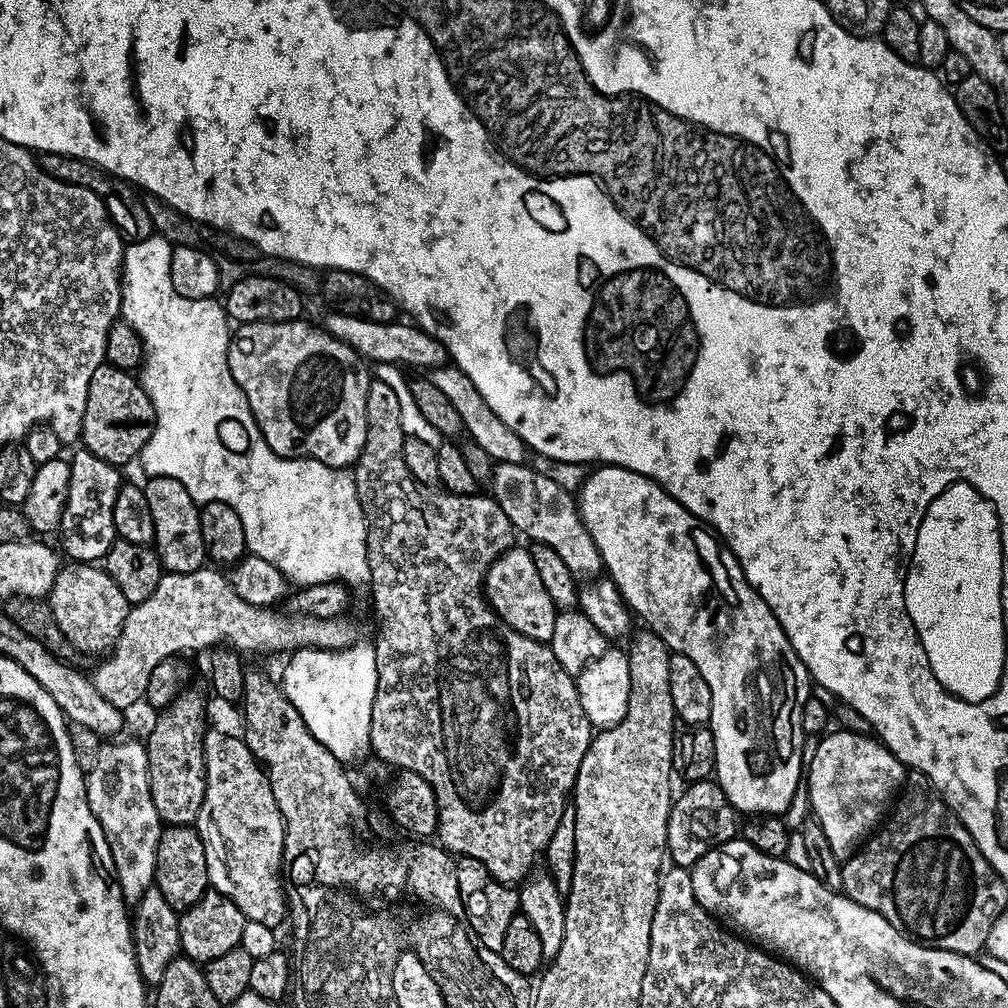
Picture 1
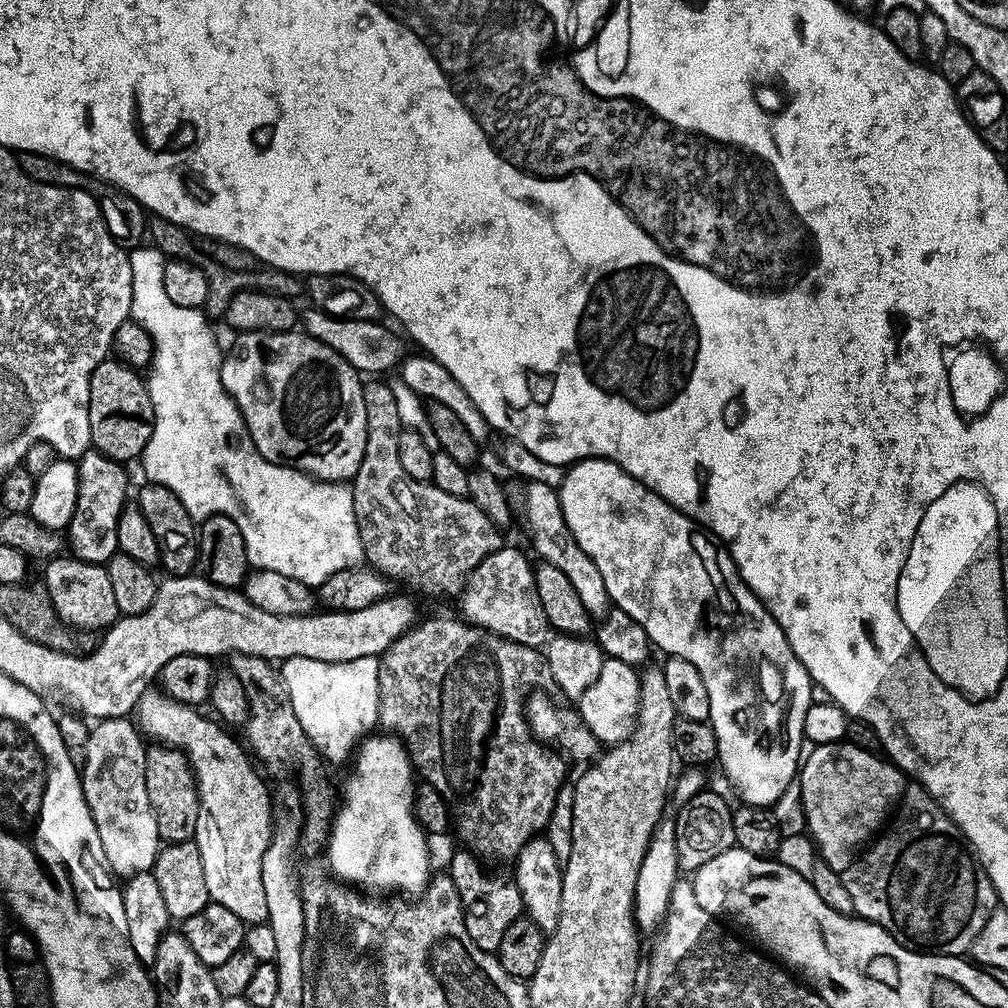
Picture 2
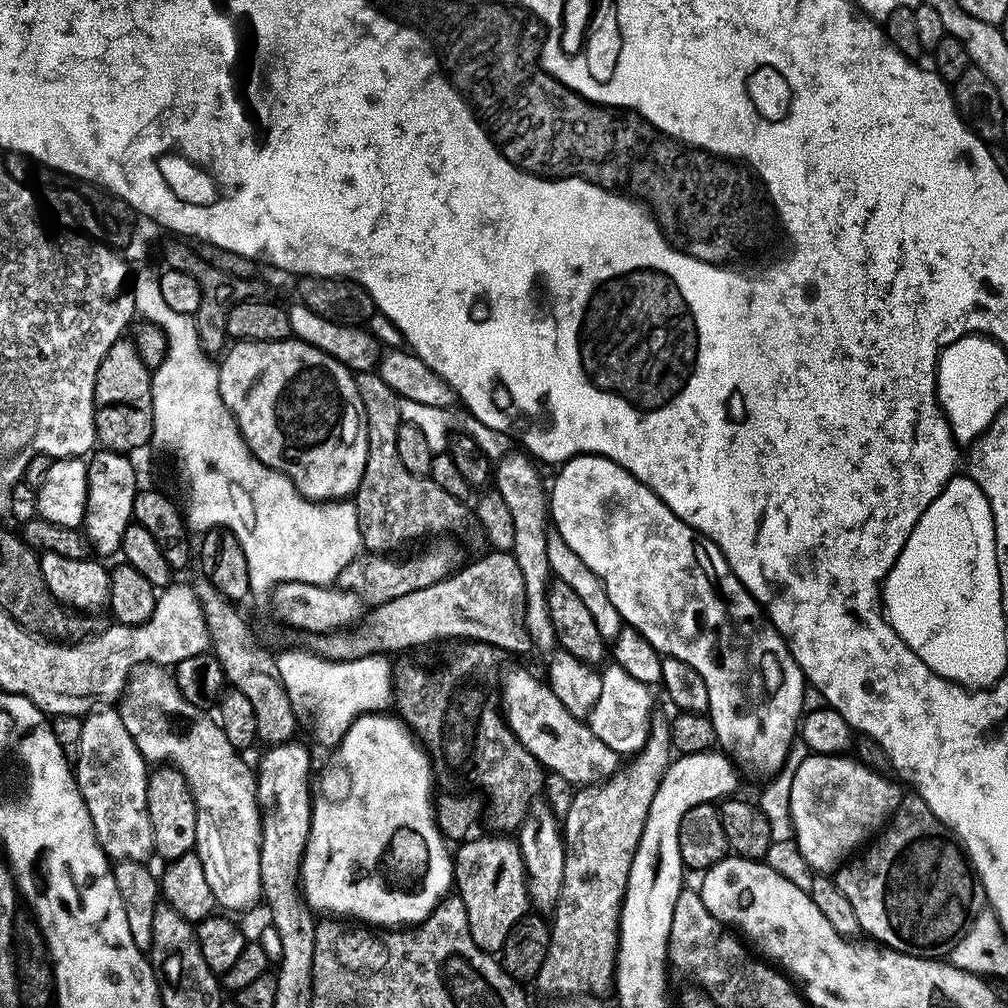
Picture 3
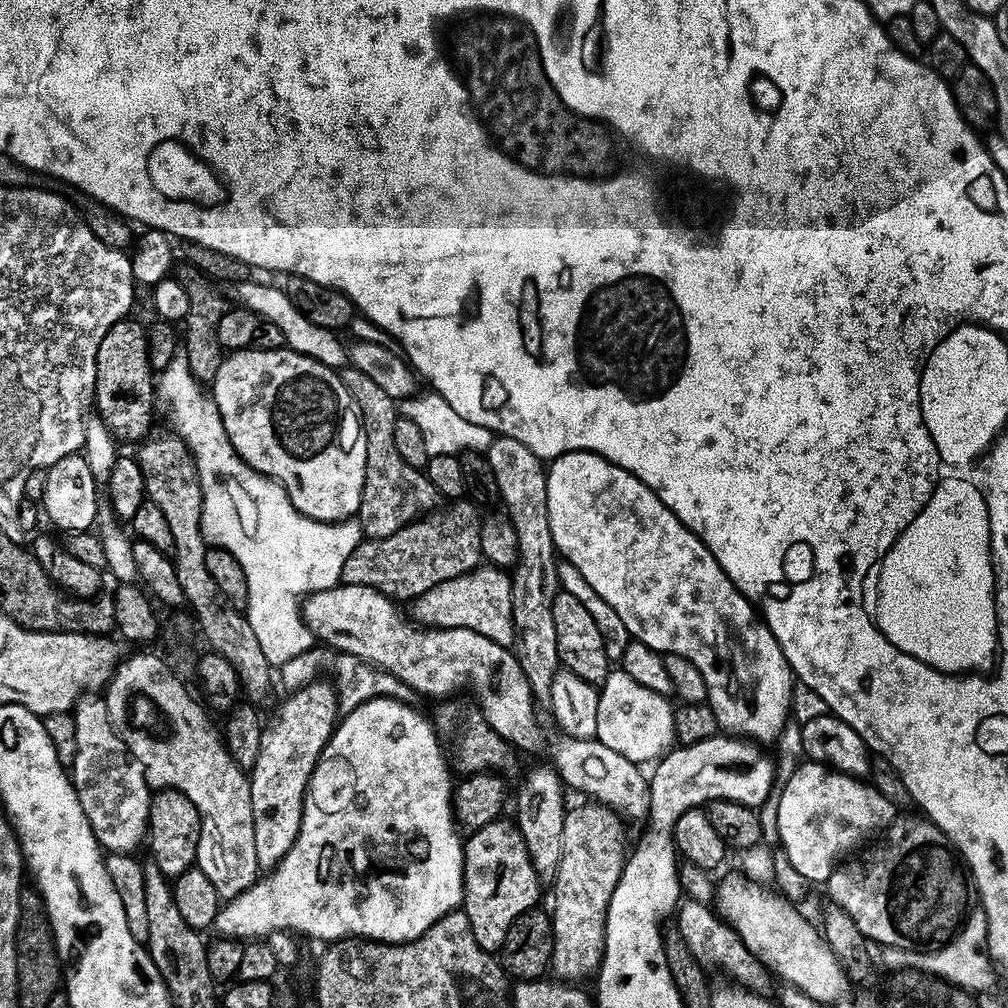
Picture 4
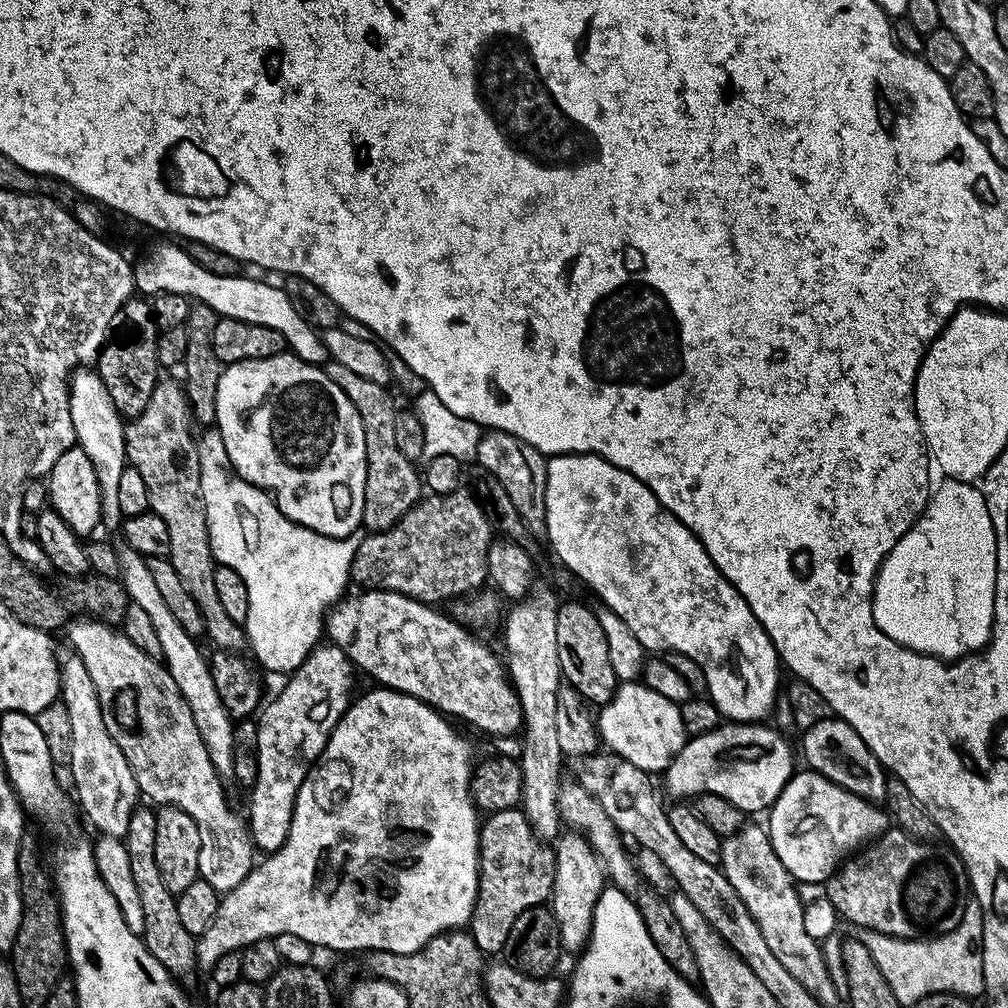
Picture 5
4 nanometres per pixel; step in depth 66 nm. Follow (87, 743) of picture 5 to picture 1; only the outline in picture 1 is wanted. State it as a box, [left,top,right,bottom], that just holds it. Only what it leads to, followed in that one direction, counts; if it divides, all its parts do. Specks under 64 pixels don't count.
[84,738,162,906]

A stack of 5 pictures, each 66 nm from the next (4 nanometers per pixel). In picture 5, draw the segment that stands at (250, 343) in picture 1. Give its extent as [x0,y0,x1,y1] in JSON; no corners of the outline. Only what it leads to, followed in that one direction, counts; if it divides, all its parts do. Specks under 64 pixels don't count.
[214,350,366,540]

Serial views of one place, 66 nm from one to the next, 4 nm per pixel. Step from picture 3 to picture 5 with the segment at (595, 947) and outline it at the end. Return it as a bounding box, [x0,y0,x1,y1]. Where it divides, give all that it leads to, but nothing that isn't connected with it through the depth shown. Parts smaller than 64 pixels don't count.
[550,834,606,953]

